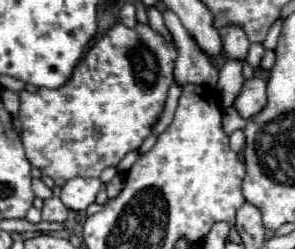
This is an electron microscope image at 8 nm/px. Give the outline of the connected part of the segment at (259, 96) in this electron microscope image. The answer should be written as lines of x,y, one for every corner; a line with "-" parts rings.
262,78
246,80
232,106
246,120
252,118
254,114
258,114
258,110
262,110
266,106
266,82

